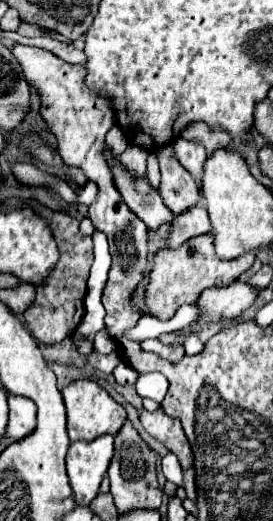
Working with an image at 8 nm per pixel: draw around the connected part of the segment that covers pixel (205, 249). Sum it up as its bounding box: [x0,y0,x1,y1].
[146,233,254,321]

